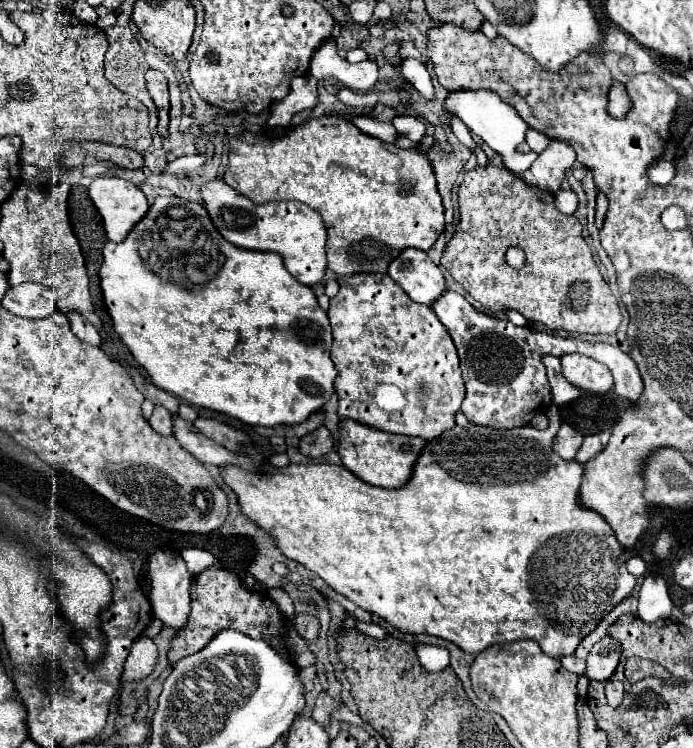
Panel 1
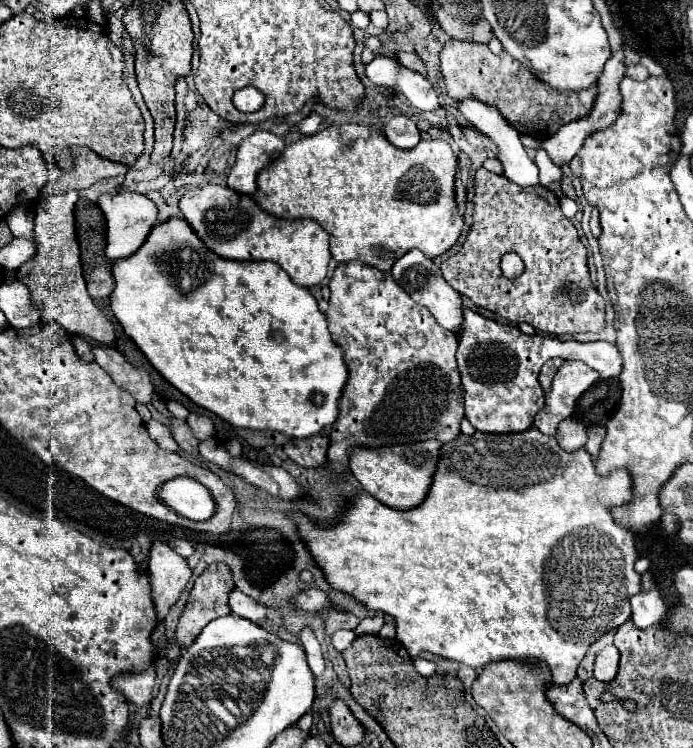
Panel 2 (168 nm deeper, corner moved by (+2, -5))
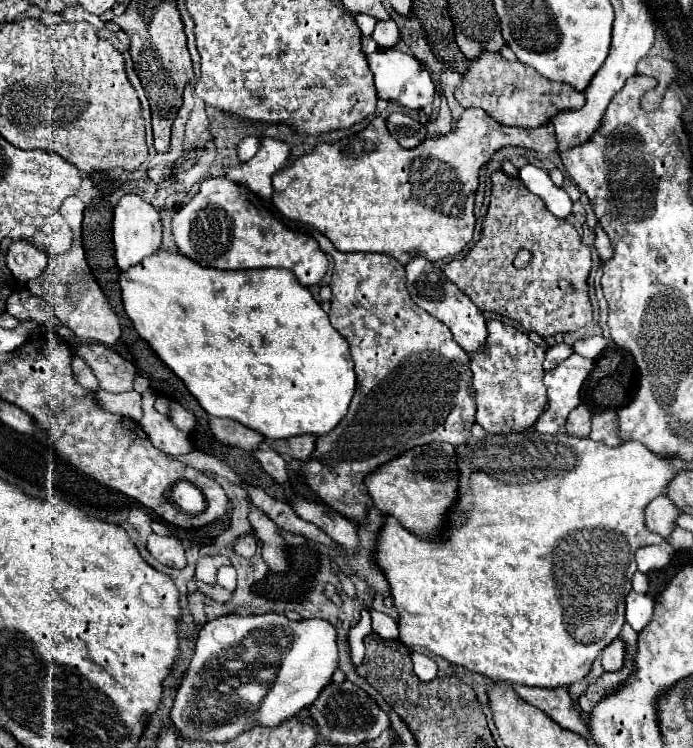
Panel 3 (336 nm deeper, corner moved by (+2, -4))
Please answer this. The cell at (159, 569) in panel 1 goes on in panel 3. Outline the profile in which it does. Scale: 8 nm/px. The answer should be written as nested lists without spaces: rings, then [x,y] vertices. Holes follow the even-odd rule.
[[[150,534],[146,546],[148,546],[150,554],[158,562],[162,562],[164,566],[176,568],[176,570],[182,570],[186,566],[186,552],[184,552],[184,546],[182,546],[182,542],[178,538]]]

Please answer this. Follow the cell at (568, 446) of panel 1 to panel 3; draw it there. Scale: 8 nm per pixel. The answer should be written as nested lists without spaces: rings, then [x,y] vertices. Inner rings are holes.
[[[582,404],[576,410],[570,412],[568,420],[566,420],[566,432],[570,436],[578,436],[578,438],[586,438],[590,434],[590,410]]]

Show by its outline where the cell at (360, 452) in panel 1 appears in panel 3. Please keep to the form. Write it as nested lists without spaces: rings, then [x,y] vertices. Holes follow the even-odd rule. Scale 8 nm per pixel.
[[[430,442],[424,446],[416,446],[406,450],[398,458],[378,466],[364,478],[364,484],[380,508],[380,512],[394,516],[404,528],[420,538],[436,540],[440,538],[446,512],[454,504],[456,486],[458,486],[458,466],[456,466],[456,452],[452,444],[446,442]]]

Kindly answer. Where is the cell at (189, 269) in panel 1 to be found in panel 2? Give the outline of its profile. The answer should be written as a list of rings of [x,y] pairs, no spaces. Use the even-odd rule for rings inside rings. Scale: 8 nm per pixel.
[[[176,217],[166,223],[160,223],[152,229],[148,235],[146,243],[130,257],[118,259],[112,265],[112,273],[116,279],[116,287],[110,295],[110,307],[114,317],[120,321],[124,327],[126,335],[140,347],[140,351],[148,357],[148,361],[154,365],[154,369],[168,381],[172,383],[178,391],[182,391],[188,399],[192,399],[196,405],[212,411],[214,415],[222,417],[226,423],[234,427],[246,427],[246,429],[270,429],[278,431],[286,437],[302,439],[316,435],[330,427],[336,417],[338,417],[338,399],[342,397],[344,385],[348,381],[348,367],[342,357],[342,349],[334,343],[328,331],[328,321],[326,315],[318,309],[318,303],[314,295],[304,289],[302,285],[296,285],[286,271],[282,271],[276,263],[272,261],[230,261],[230,259],[220,259],[214,255],[206,245],[198,239],[198,235],[190,229],[190,225]]]

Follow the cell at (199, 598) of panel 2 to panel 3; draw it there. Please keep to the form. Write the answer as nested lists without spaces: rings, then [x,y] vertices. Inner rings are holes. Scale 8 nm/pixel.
[[[204,556],[204,558],[198,558],[198,564],[196,564],[196,580],[198,582],[206,582],[208,586],[214,586],[216,584],[216,574],[222,566],[230,566],[230,558],[228,556]]]

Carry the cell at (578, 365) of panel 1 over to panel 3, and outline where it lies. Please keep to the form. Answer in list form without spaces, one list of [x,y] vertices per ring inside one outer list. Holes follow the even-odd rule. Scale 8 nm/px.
[[[572,354],[554,370],[546,372],[547,405],[536,422],[536,430],[544,434],[562,434],[568,414],[580,404],[580,388],[594,368],[593,361]]]

